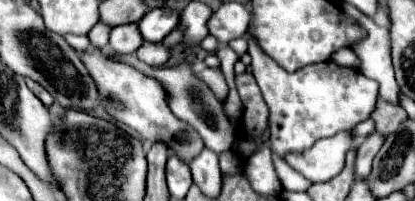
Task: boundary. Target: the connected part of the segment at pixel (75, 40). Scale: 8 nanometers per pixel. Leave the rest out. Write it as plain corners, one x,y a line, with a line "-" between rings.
66,35
64,39
74,47
74,51
78,51
78,55
82,55
90,47
90,41
88,41
86,35
82,35
82,37
78,37
78,35

